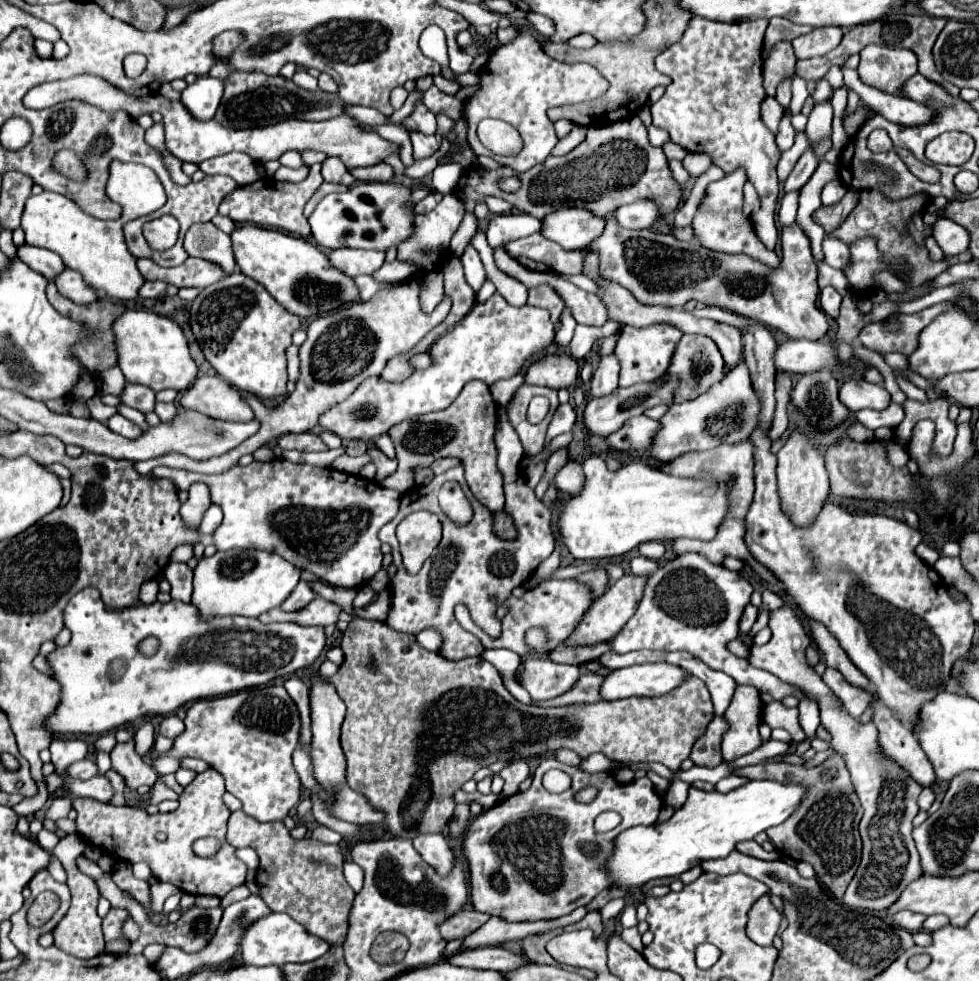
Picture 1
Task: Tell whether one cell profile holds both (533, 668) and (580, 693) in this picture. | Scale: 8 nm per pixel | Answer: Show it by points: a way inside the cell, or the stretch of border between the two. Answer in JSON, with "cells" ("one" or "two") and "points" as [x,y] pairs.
{"cells":"two","points":[[534,701],[545,701],[566,693],[566,691],[569,691],[575,685],[577,678],[581,677],[583,671]]}

